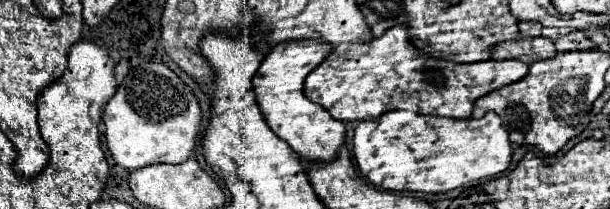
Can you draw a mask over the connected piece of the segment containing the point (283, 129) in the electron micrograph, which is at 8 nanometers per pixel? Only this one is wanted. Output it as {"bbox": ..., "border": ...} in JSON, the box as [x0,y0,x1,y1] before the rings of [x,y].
{"bbox":[254,42,346,162],"border":[[[284,42],[284,46],[274,46],[268,56],[262,60],[256,76],[254,76],[254,92],[256,92],[256,102],[268,122],[268,126],[274,130],[274,134],[278,138],[282,138],[300,158],[304,158],[306,162],[332,162],[336,160],[340,148],[344,146],[344,136],[346,136],[346,128],[344,122],[334,120],[324,108],[320,108],[320,104],[310,102],[304,94],[304,78],[328,56],[328,46],[324,46],[324,42]]]}

